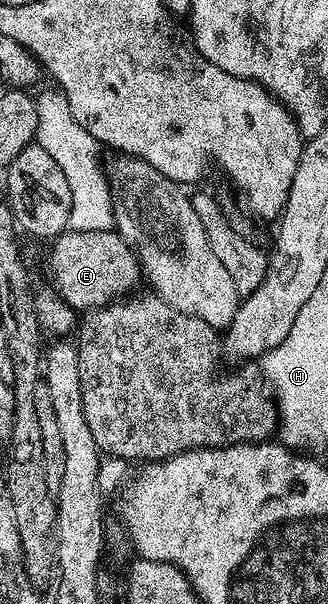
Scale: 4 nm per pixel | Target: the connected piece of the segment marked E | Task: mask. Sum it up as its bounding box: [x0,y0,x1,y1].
[49,230,143,310]

